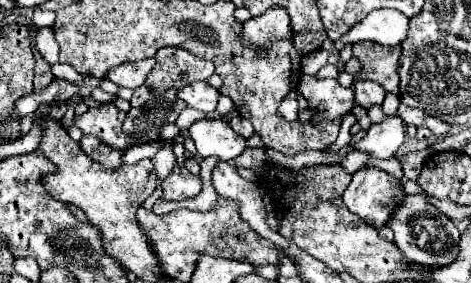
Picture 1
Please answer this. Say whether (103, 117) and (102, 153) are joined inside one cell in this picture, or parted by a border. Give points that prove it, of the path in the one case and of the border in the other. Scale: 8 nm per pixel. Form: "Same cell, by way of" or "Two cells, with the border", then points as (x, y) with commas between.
Two cells, with the border (84, 134), (94, 135), (95, 137), (101, 139), (101, 141), (108, 143), (111, 147), (120, 149), (122, 152), (124, 152)

